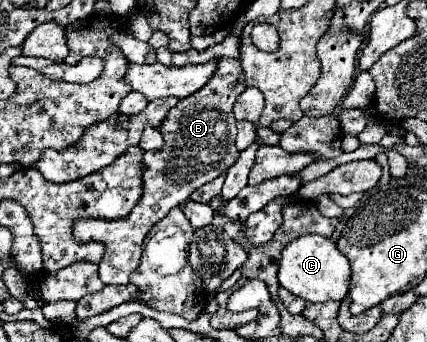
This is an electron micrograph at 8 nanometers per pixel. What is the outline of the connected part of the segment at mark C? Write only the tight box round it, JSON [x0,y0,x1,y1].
[278,234,350,302]

